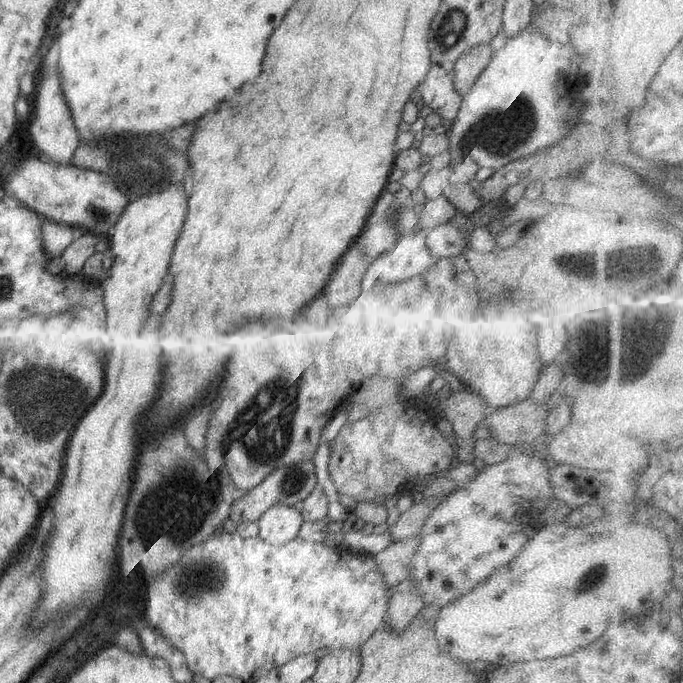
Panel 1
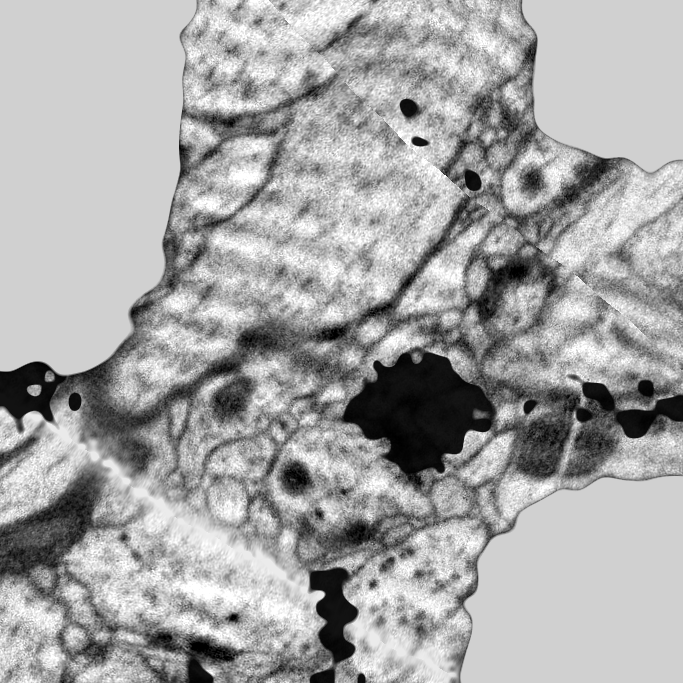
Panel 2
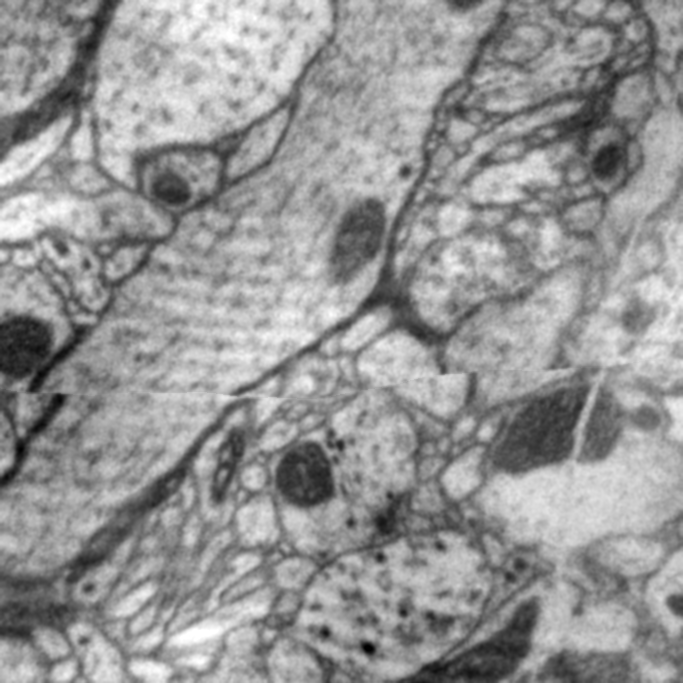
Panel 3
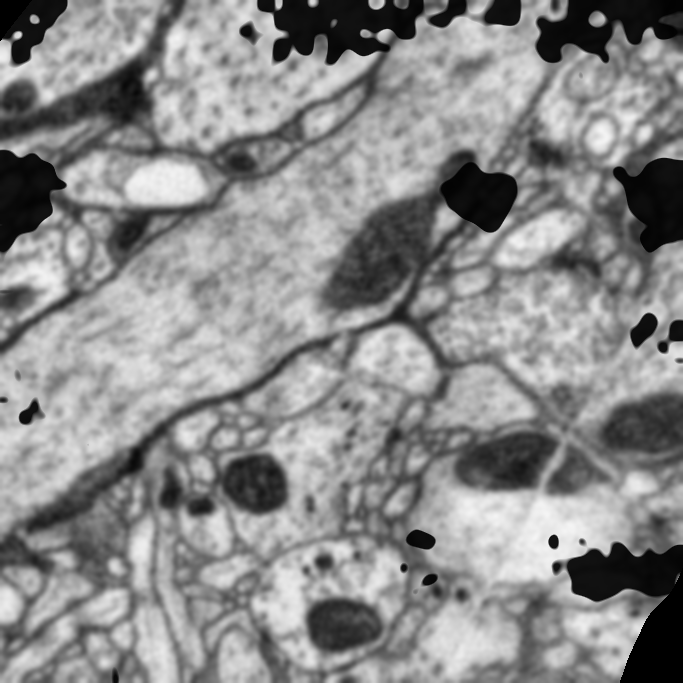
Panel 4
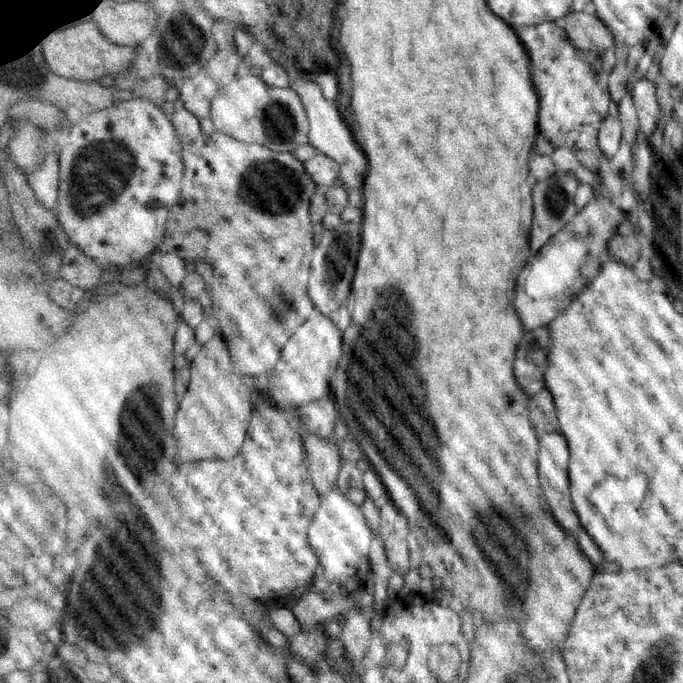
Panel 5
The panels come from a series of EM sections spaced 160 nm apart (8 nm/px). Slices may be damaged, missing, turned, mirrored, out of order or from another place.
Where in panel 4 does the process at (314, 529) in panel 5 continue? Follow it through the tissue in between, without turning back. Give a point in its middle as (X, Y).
(525, 248)

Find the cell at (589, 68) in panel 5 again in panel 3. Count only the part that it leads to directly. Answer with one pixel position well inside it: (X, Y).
(25, 324)

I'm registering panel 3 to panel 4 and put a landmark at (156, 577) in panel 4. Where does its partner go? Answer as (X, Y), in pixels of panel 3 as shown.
(192, 608)

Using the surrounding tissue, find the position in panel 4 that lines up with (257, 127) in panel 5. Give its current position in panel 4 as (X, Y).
(211, 524)

